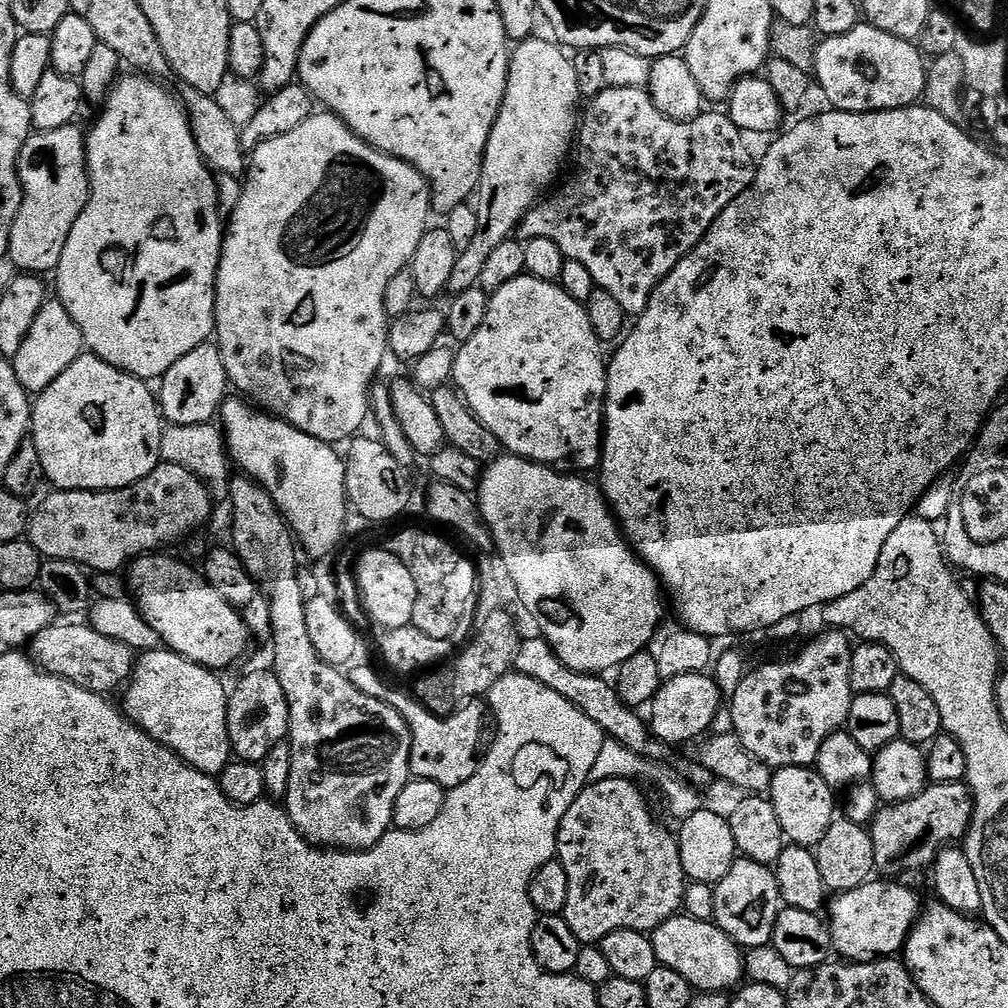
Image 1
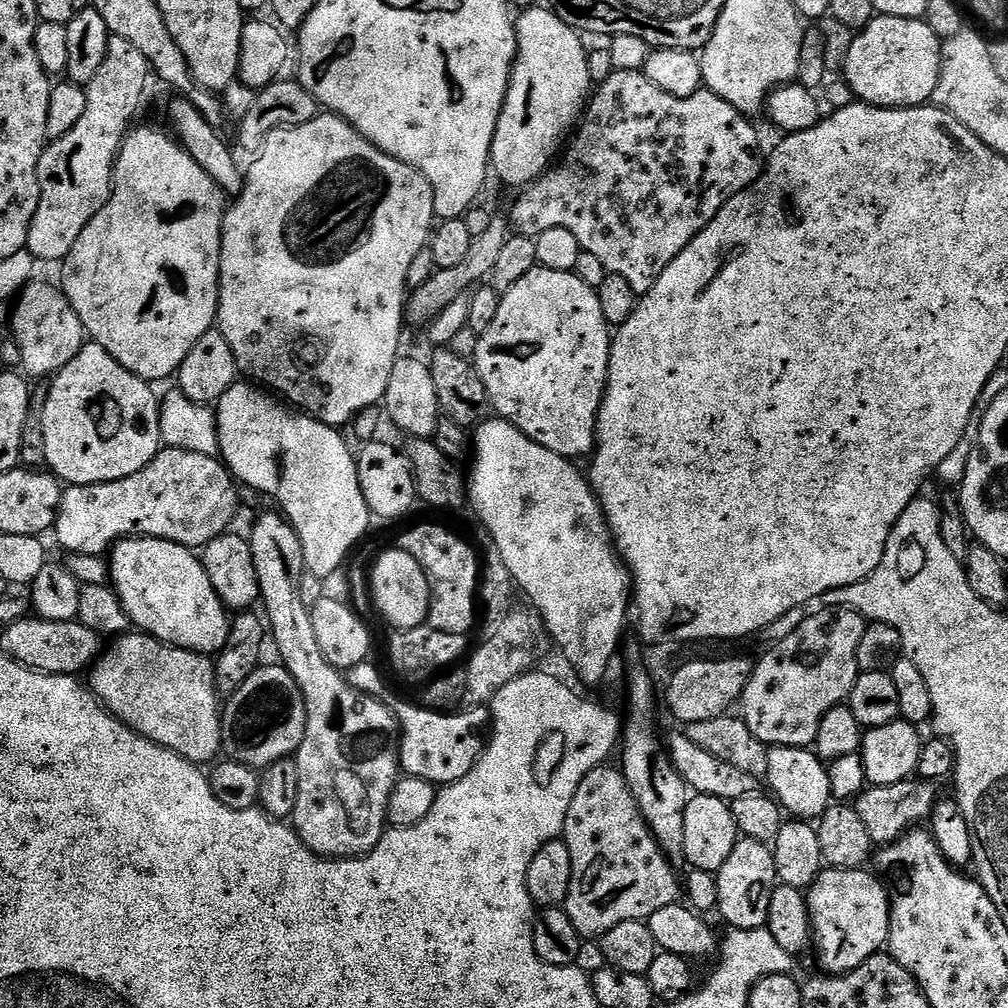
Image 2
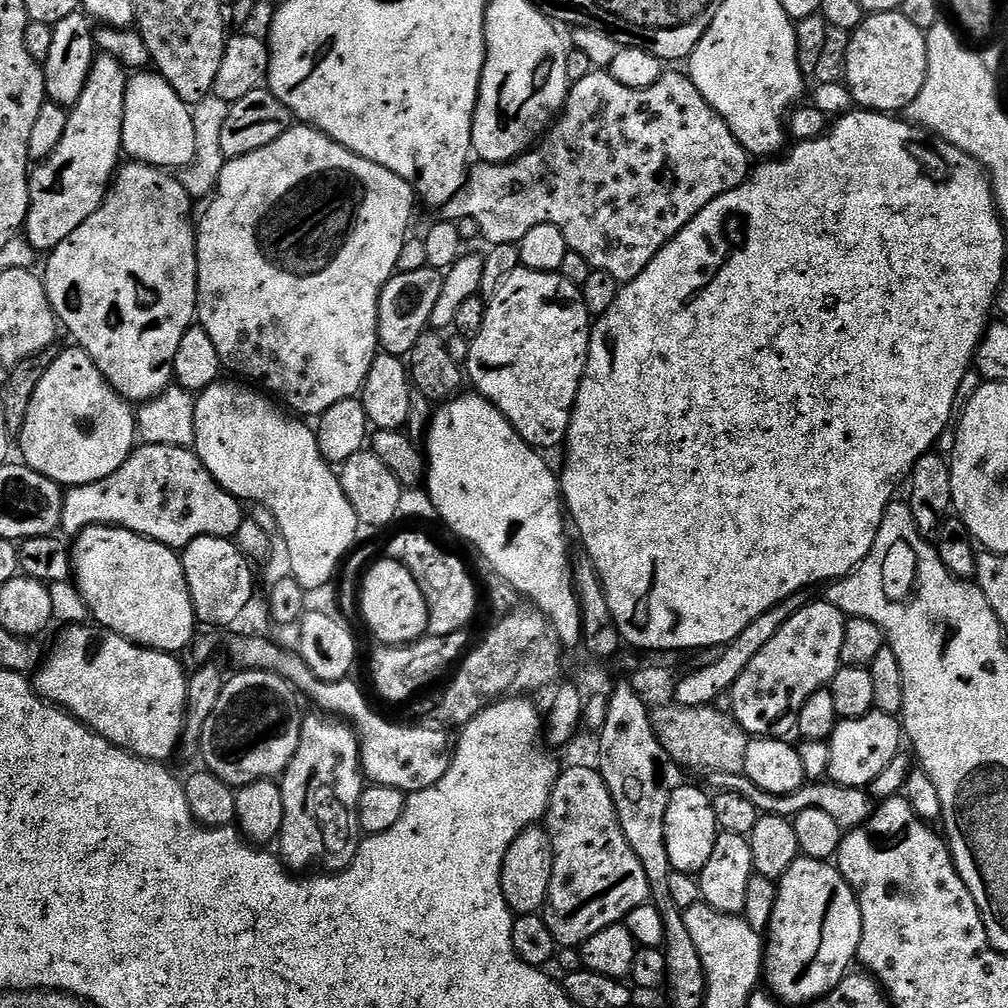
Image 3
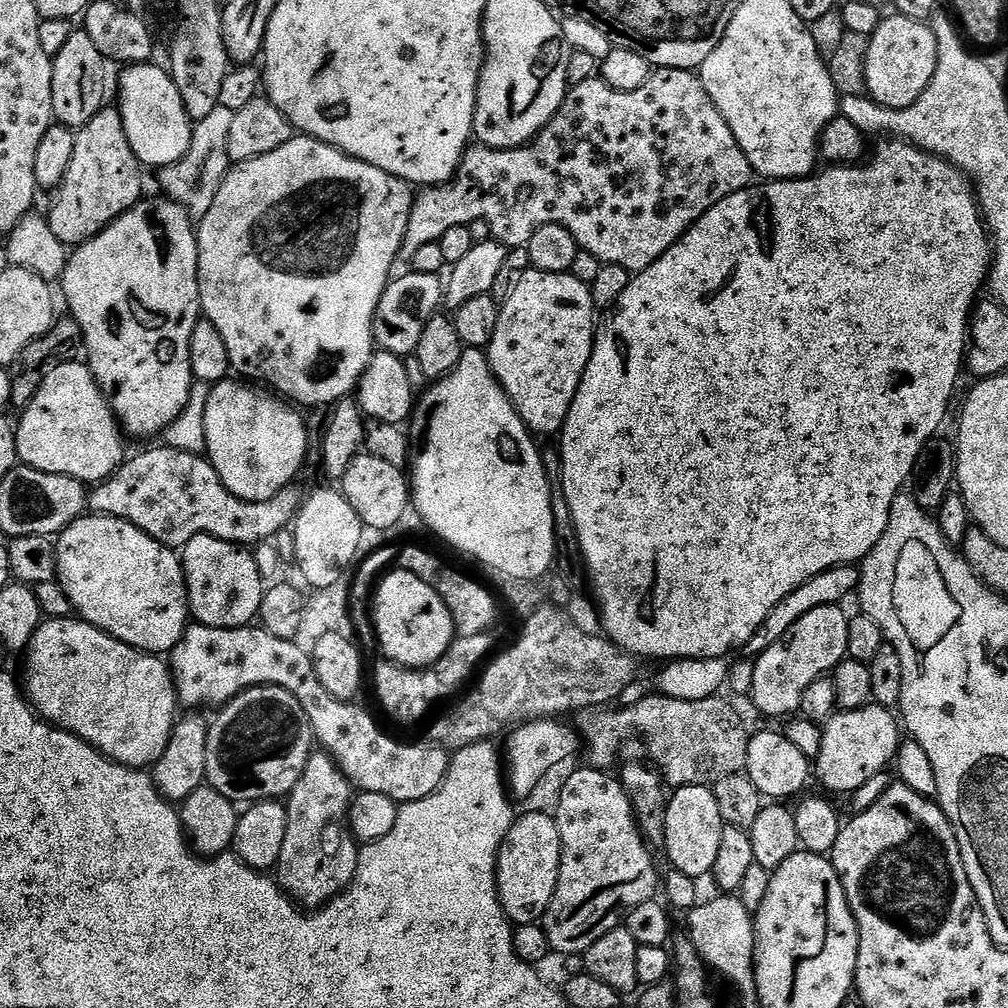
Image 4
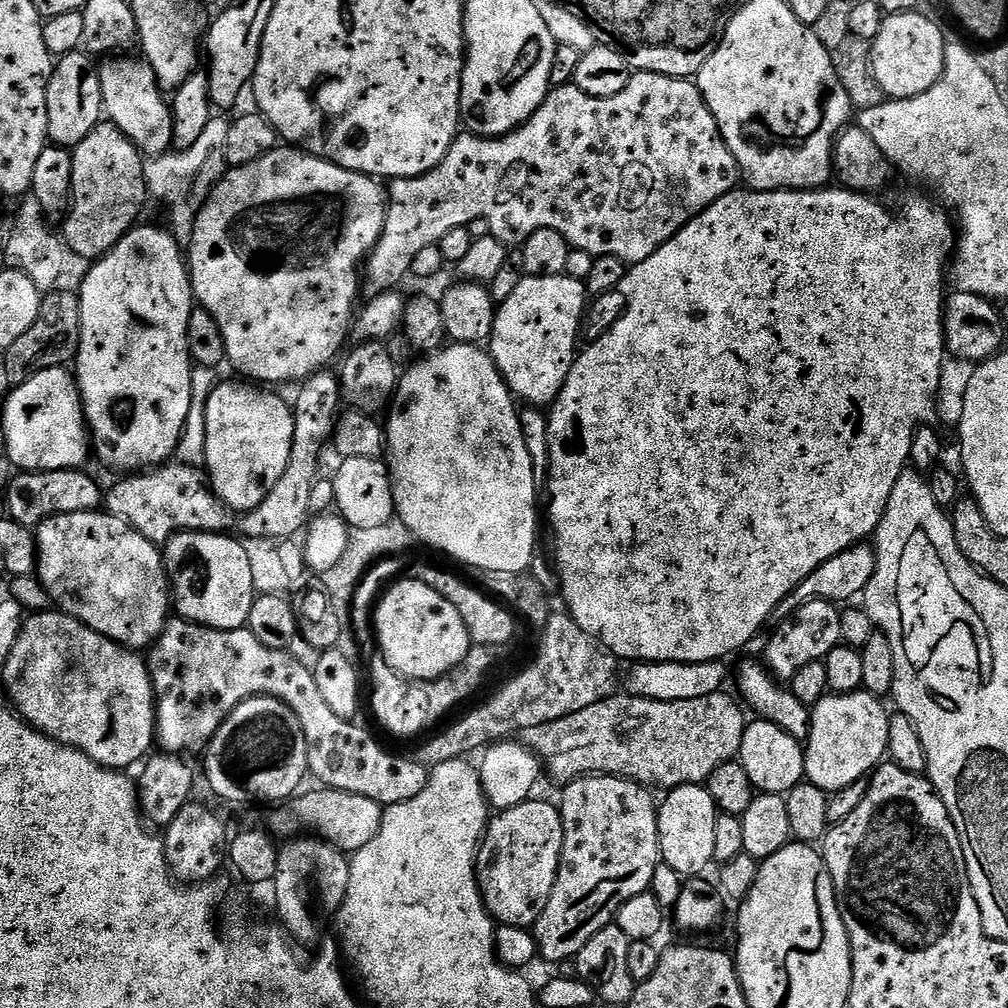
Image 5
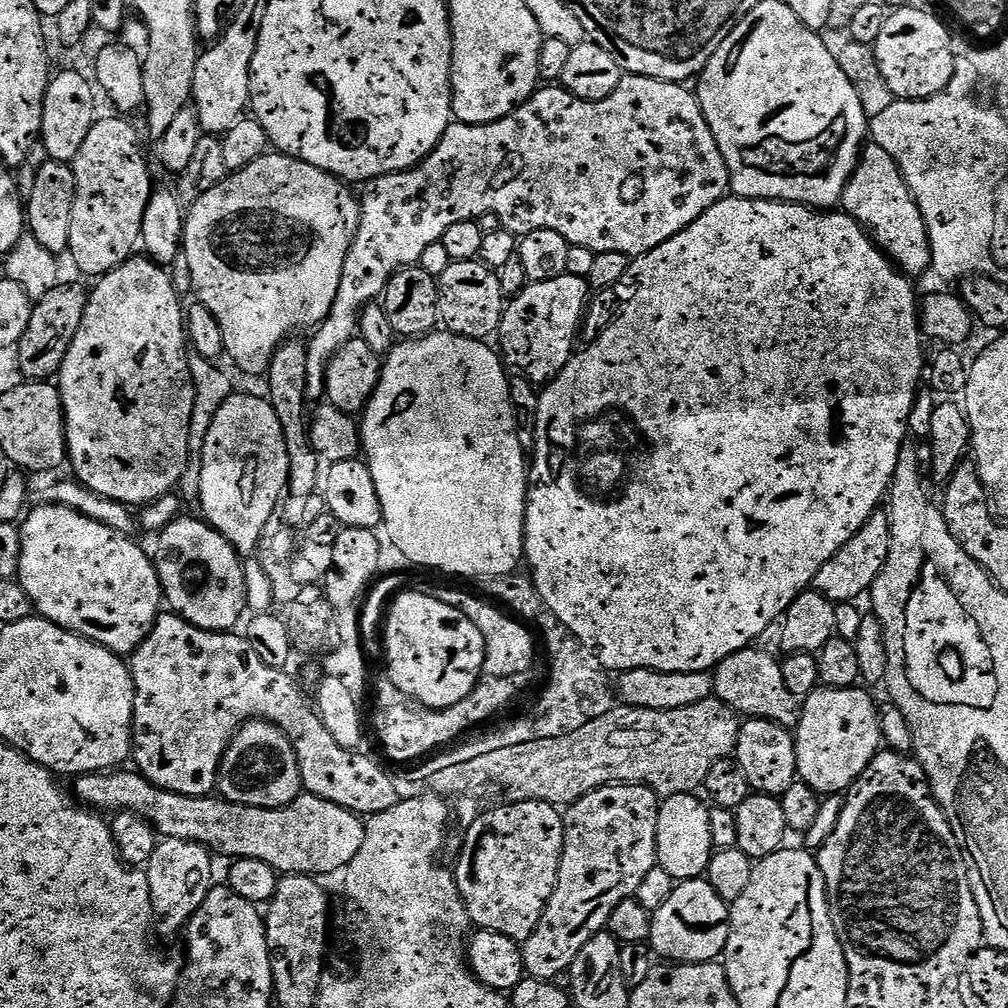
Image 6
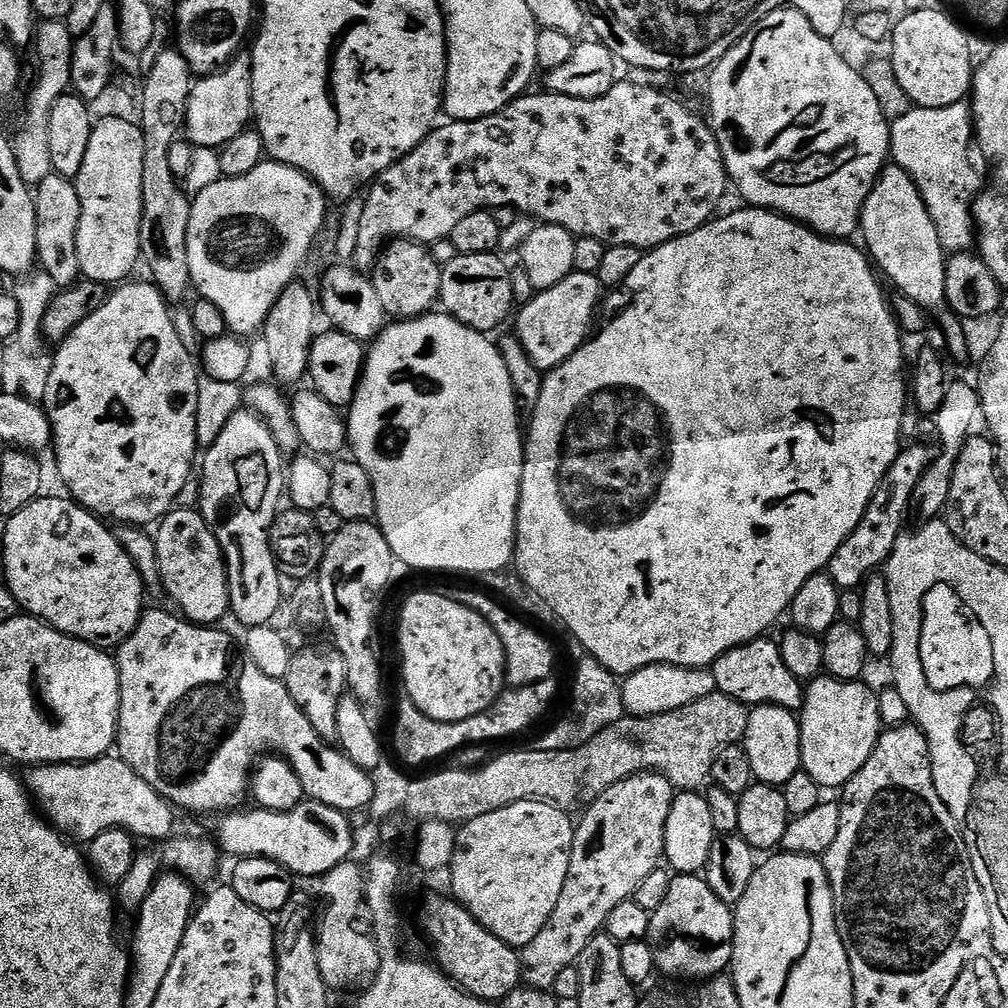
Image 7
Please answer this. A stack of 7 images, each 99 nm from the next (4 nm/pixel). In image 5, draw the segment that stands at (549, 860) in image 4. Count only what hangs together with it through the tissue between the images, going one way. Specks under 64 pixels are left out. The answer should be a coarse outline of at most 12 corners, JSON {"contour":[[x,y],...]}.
{"contour":[[560,809],[489,819],[476,881],[497,925],[531,929],[554,890]]}

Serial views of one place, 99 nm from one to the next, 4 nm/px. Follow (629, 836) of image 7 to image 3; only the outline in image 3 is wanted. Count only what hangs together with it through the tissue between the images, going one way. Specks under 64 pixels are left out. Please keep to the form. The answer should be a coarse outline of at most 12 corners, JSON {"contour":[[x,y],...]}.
{"contour":[[564,768],[546,919],[579,949],[652,886],[599,771]]}

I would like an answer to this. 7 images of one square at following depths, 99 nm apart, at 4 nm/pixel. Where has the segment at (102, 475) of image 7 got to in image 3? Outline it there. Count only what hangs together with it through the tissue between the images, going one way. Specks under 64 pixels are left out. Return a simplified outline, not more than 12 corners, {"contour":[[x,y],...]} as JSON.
{"contour":[[128,162],[44,289],[113,390],[160,397],[198,316],[193,197]]}

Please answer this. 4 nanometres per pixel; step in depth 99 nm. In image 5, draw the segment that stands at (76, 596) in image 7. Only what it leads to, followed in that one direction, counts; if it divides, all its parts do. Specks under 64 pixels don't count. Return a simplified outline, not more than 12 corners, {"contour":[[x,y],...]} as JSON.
{"contour":[[107,511],[35,529],[66,616],[129,650],[169,623],[161,549]]}

